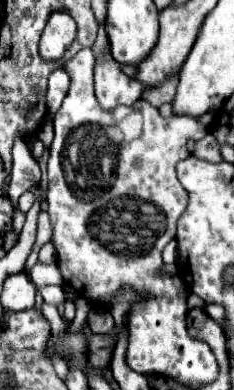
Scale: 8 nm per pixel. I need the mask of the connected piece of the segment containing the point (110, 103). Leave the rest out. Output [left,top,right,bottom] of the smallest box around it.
[95,56,143,110]

